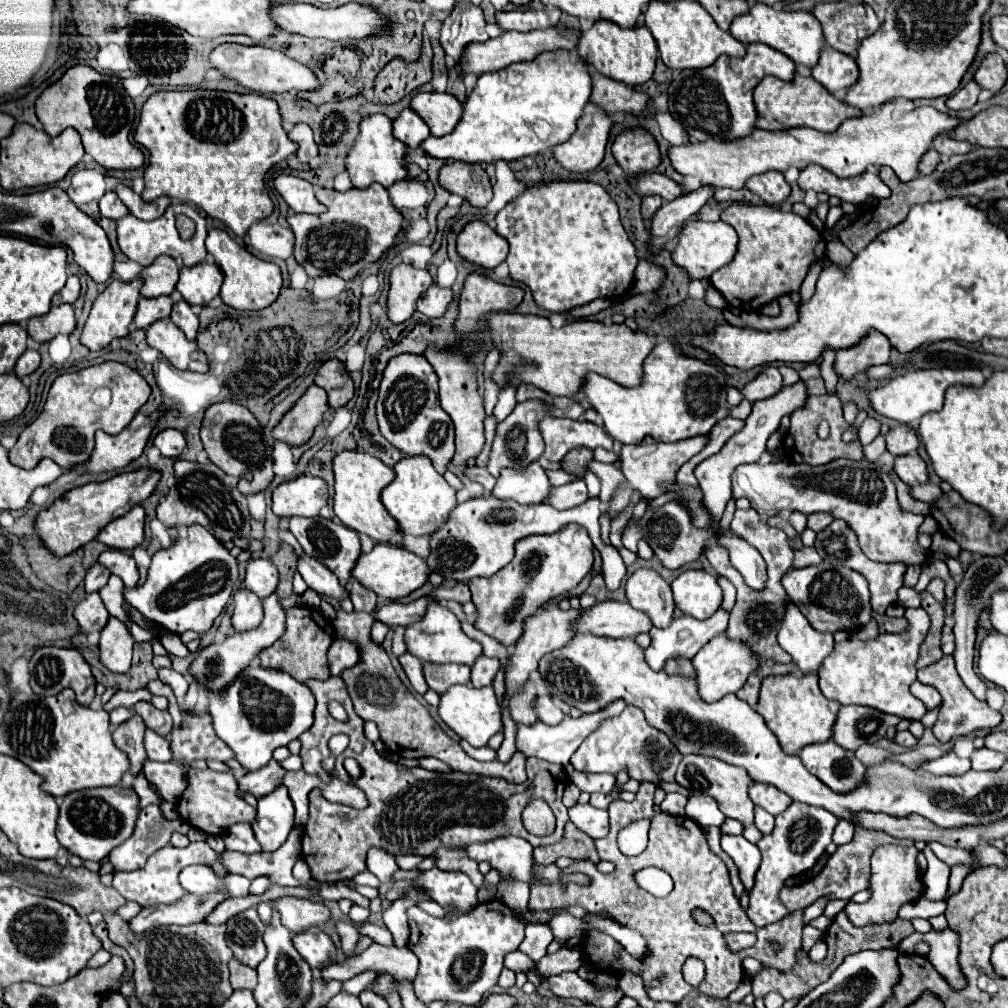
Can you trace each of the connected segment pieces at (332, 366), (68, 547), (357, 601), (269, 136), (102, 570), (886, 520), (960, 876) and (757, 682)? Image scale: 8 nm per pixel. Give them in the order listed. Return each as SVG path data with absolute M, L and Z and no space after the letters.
M339 360L325 362L317 370L315 384L321 386L327 392L327 400L329 400L331 410L337 410L337 408L345 406L353 398L351 376L347 374L343 362L339 362Z
M143 468L137 472L113 476L107 482L99 482L99 484L91 482L81 488L73 488L65 496L57 498L47 510L43 510L35 518L35 532L39 540L45 544L45 548L53 552L53 556L57 558L67 556L75 552L77 548L85 546L89 540L93 540L97 532L105 528L111 520L127 514L135 504L141 504L143 500L147 500L151 492L155 490L157 482L159 482L159 472Z
M357 580L353 582L351 590L349 590L349 598L355 606L357 612L373 612L375 610L375 604L377 604L377 594L375 592L369 592L369 588L363 588L361 584L357 584Z
M173 90L153 94L141 108L133 138L149 152L145 190L141 194L145 202L153 202L159 196L193 202L211 218L225 222L235 236L245 236L251 224L273 212L273 202L265 190L263 178L273 164L297 152L297 144L289 140L281 126L281 114L275 100L261 94L233 94L217 90Z
M99 562L93 564L93 566L87 570L87 576L85 576L85 590L87 590L87 594L99 592L99 590L107 584L109 576L111 576L111 572L109 572L105 566L101 566Z
M791 460L767 462L767 464L741 464L733 476L733 496L745 496L761 516L777 516L783 510L789 512L827 512L845 520L859 538L859 546L869 560L875 562L901 562L901 564L925 564L927 552L917 542L917 530L923 524L923 516L903 512L897 502L897 490L889 474L867 460L833 460L825 466L795 464Z
M953 866L951 868L951 878L949 878L949 888L947 888L947 894L945 894L945 900L951 898L955 892L959 892L959 884L965 880L965 876L969 874L969 868L961 868L961 866Z
M753 674L749 678L749 682L737 692L737 696L741 700L745 700L751 708L755 708L757 706L757 700L759 700L759 686L761 686L761 676L759 674Z

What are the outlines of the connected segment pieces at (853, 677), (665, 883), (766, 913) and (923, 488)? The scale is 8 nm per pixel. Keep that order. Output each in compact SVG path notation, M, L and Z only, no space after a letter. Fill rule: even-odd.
M907 608L907 630L897 634L879 634L871 640L843 640L835 642L833 652L825 658L819 672L819 688L825 698L839 704L869 706L885 714L893 714L907 720L921 720L925 706L911 696L909 686L917 674L915 662L919 658L919 648L929 630L929 616L923 608Z
M645 868L645 870L637 872L635 880L641 888L651 892L653 896L667 896L673 890L671 876L659 868Z
M793 802L785 812L775 816L775 828L769 836L763 836L757 842L757 848L761 850L761 866L755 876L755 886L749 892L749 910L747 916L755 924L755 928L763 928L767 924L779 922L785 916L791 914L781 900L779 892L785 886L785 880L791 876L799 876L815 866L819 856L825 852L825 848L831 844L831 834L837 824L837 818L817 806L809 806L803 802Z
M927 482L927 484L917 484L917 486L911 486L909 488L909 494L915 498L915 500L923 500L927 504L933 504L939 496L941 496L941 488Z

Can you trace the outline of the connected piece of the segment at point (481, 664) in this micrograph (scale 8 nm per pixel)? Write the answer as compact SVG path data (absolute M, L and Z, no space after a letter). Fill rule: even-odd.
M487 656L477 658L475 664L471 666L471 684L475 688L491 686L491 682L493 682L499 666L501 666L501 662L497 658L487 658Z

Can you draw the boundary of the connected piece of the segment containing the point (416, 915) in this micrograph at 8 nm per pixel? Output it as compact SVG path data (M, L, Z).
M499 900L478 904L463 918L433 918L417 906L407 910L411 936L407 946L419 958L419 972L413 980L415 994L423 1004L433 1000L475 1006L497 984L503 958L515 952L525 938L525 922Z

